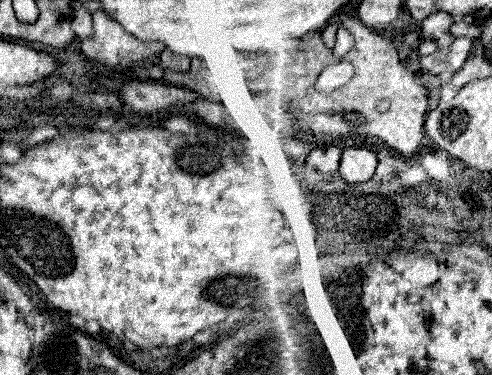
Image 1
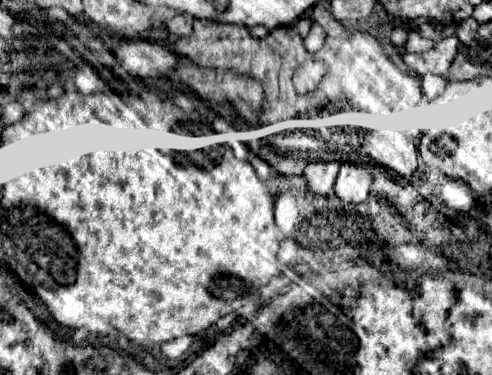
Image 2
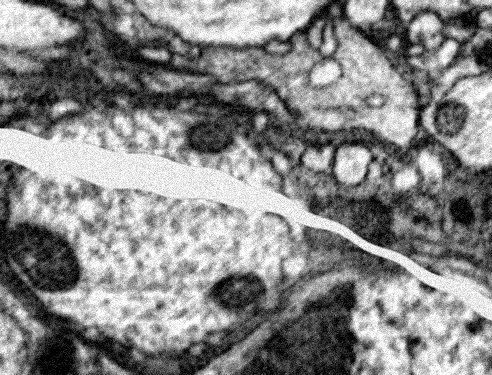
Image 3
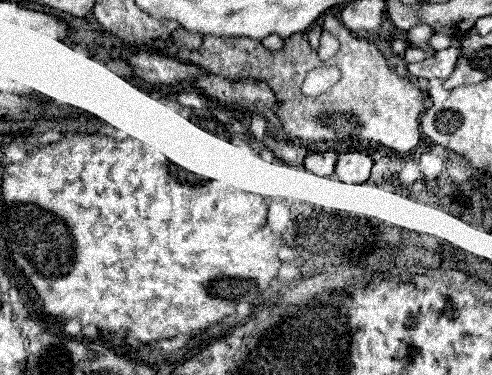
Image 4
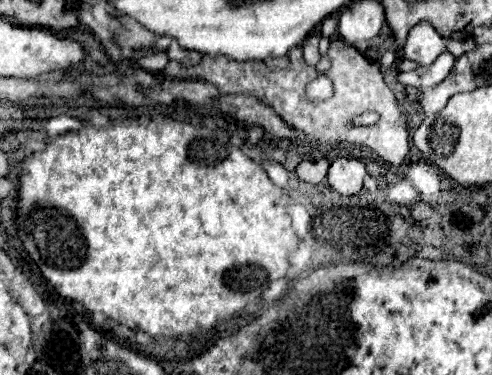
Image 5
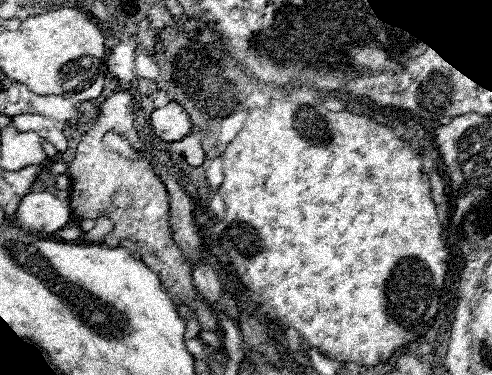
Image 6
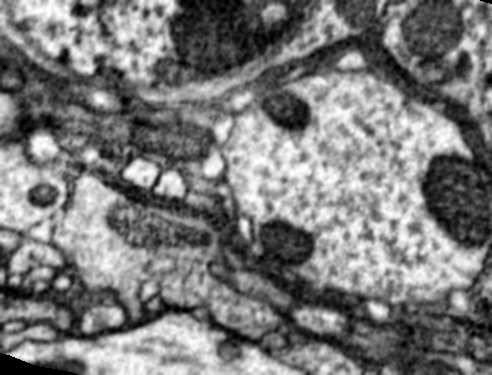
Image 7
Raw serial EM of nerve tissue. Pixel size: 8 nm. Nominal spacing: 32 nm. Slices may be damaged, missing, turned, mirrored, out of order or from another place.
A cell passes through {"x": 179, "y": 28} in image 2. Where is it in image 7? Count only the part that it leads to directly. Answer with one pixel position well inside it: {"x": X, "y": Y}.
{"x": 273, "y": 339}

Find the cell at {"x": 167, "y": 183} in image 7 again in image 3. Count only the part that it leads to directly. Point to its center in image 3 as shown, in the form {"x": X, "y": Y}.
{"x": 320, "y": 160}

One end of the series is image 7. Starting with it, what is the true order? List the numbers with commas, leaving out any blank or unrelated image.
7, 2, 4, 1, 3, 5, 6

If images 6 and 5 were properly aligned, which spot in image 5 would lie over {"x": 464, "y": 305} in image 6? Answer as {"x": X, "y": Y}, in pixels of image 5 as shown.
{"x": 13, "y": 272}

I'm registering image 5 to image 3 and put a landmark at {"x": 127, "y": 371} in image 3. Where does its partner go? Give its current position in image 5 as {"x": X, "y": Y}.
{"x": 133, "y": 354}

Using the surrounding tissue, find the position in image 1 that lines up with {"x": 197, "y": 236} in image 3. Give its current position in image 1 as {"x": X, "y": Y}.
{"x": 197, "y": 232}

